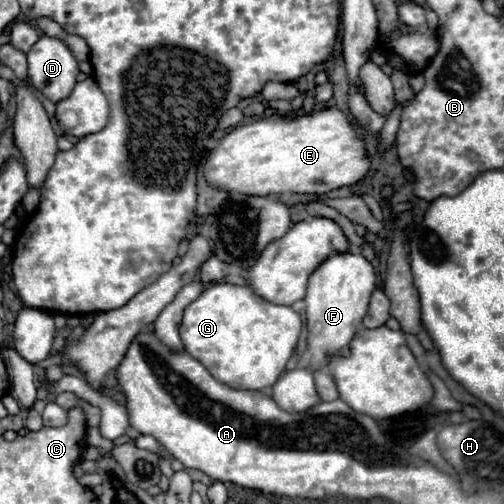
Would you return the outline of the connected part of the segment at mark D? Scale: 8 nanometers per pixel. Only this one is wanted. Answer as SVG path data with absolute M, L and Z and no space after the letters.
M41 36L27 54L29 60L29 80L33 86L47 96L51 102L61 102L73 90L77 82L77 60L69 48L49 36Z

